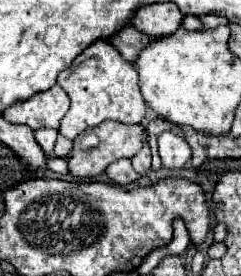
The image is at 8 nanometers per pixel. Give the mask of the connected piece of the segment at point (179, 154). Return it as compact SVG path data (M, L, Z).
M164 132L164 134L158 136L158 152L160 152L164 168L180 170L190 160L190 146L188 146L188 142L184 138L172 134L172 132Z

